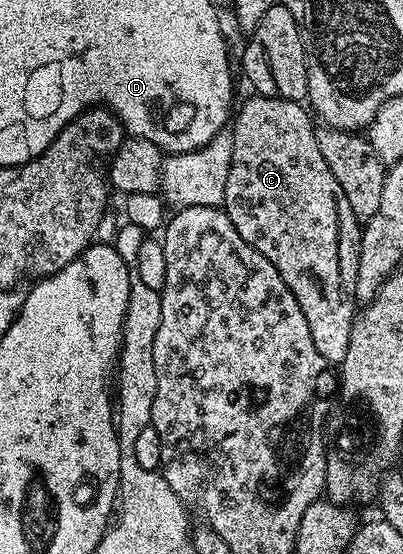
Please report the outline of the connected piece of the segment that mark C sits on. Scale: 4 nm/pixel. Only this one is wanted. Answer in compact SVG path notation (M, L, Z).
M251 94L251 97L240 108L238 105L233 116L233 123L229 128L233 140L232 164L229 166L228 182L225 185L225 196L221 207L233 222L237 234L241 234L241 238L245 238L245 242L249 242L249 246L253 246L265 258L269 258L269 262L273 262L273 266L281 274L285 286L289 286L293 298L297 298L297 302L301 306L301 314L305 314L305 322L309 322L309 334L313 334L313 346L317 346L317 354L321 354L321 358L325 358L328 364L339 366L342 365L345 354L349 351L349 334L353 330L353 322L357 315L357 312L349 312L349 308L341 308L339 304L357 304L357 302L345 302L345 298L343 298L345 286L343 286L343 278L341 278L339 202L344 200L345 194L341 194L341 190L337 190L337 178L333 178L333 170L329 170L325 158L321 158L321 146L319 139L315 137L316 127L317 124L312 113L300 101Z

